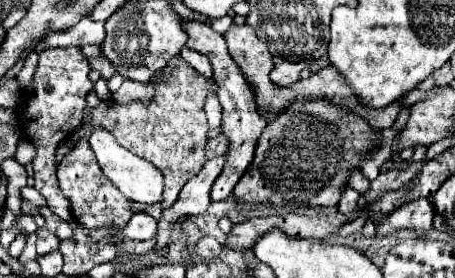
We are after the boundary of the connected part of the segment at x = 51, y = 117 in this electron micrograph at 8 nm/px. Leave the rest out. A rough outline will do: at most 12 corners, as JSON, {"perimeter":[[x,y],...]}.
{"perimeter":[[77,46],[39,52],[17,126],[35,144],[35,188],[71,222],[57,146],[83,120],[89,62]]}

